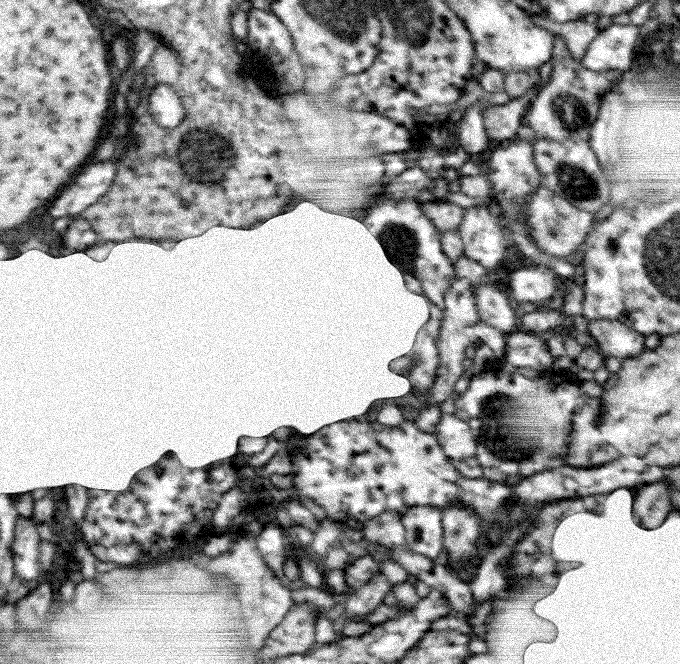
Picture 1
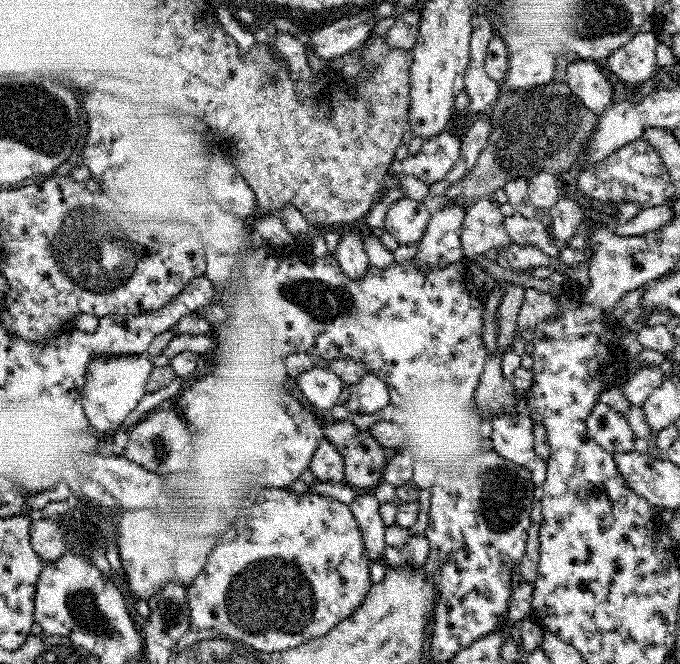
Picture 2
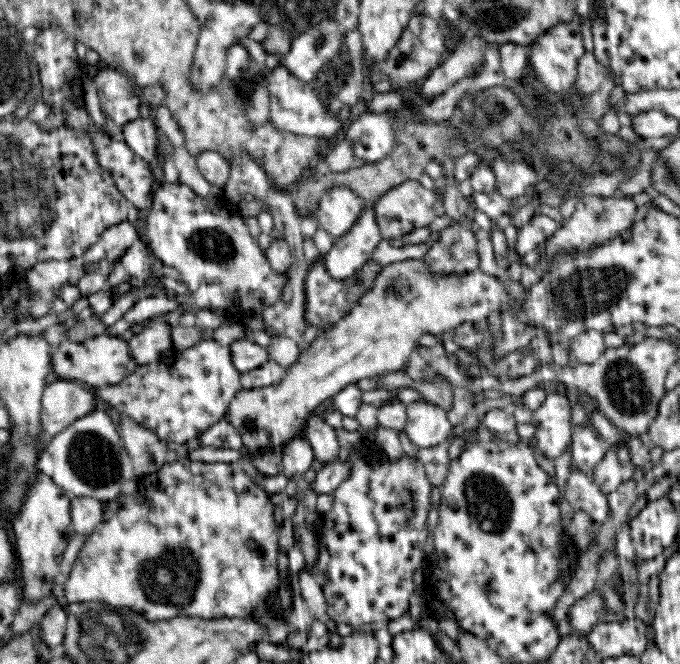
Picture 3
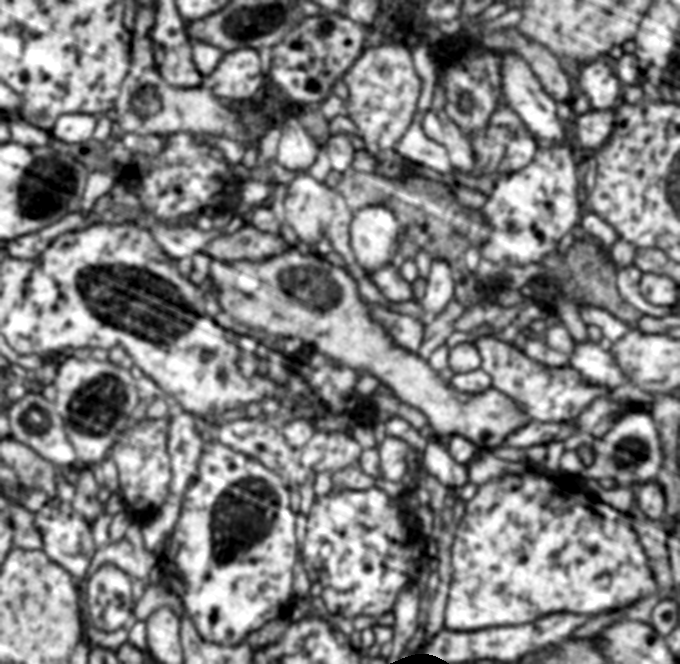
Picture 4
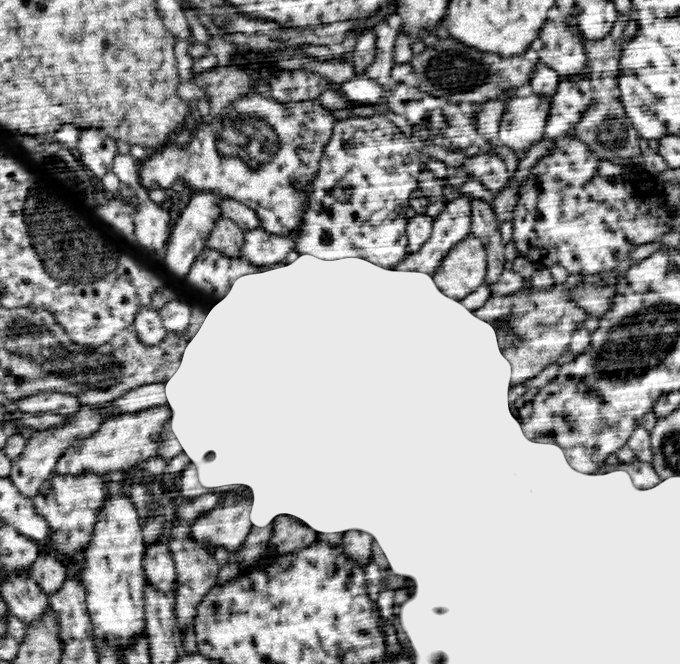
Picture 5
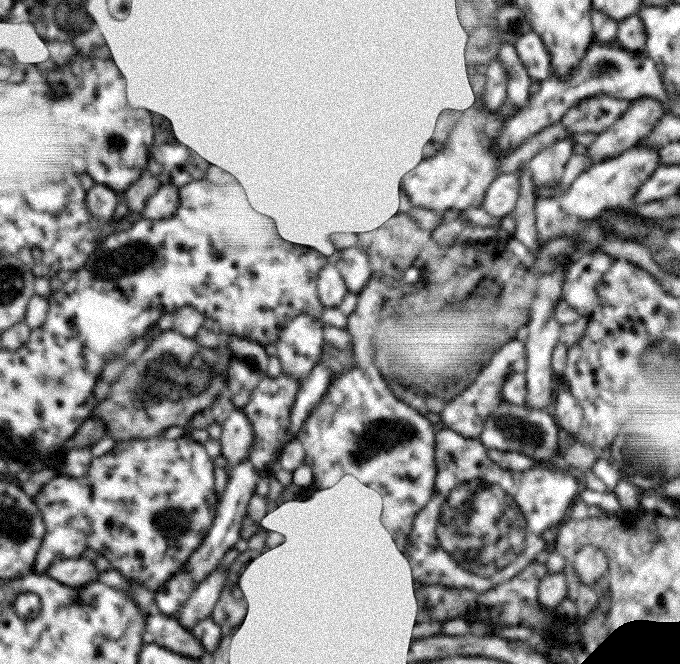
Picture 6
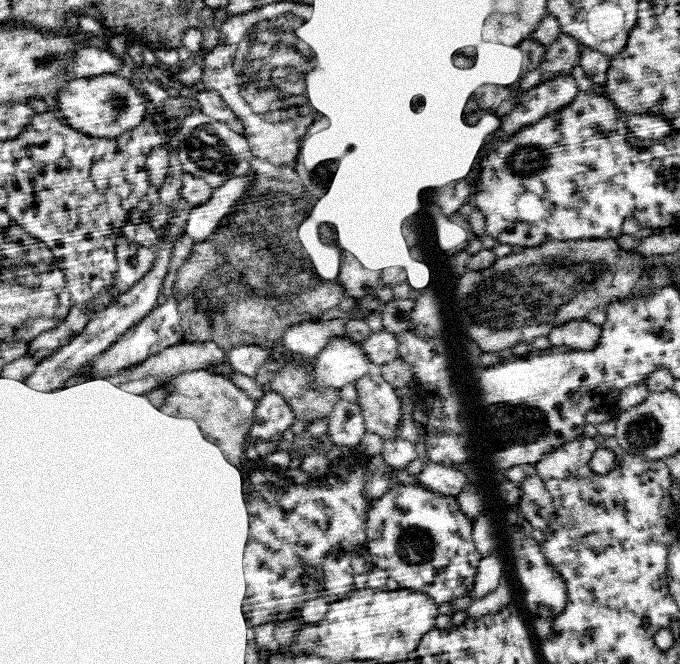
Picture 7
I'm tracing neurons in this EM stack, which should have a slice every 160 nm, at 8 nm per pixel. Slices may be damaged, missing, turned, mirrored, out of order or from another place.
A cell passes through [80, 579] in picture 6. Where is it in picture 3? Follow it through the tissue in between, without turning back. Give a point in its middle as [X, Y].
[652, 123]

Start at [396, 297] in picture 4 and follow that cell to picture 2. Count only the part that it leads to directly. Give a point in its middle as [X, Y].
[441, 247]

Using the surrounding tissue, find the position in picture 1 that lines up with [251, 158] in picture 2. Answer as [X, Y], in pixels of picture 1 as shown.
[272, 127]

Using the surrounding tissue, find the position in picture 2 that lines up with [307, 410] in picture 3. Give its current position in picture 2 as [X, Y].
[397, 436]

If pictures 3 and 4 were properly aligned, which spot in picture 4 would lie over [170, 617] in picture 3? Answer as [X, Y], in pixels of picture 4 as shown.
[562, 615]

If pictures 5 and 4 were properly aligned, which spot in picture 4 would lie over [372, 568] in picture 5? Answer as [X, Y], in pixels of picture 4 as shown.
[458, 528]

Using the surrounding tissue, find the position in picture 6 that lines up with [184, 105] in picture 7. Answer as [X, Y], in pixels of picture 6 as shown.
[564, 469]

